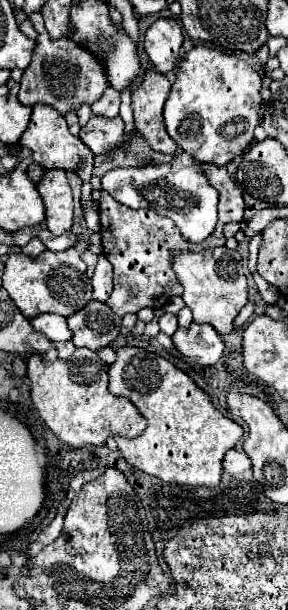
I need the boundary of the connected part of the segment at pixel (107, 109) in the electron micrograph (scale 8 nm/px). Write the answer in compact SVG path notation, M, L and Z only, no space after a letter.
M113 88L105 90L105 94L91 104L91 108L93 108L93 114L115 118L119 114L119 92Z

